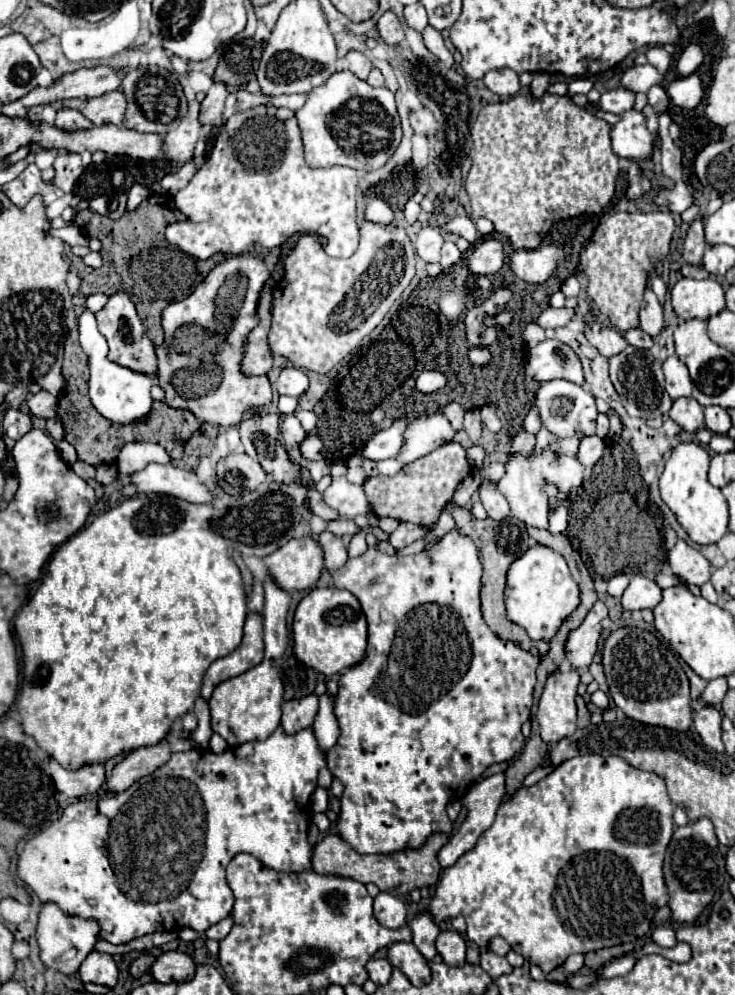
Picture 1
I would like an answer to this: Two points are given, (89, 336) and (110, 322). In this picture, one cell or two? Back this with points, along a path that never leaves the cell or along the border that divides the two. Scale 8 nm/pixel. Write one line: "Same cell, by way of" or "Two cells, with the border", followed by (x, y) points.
Two cells, with the border (95, 314), (98, 331), (107, 341), (109, 349), (107, 358), (112, 363), (117, 363), (126, 369), (148, 375), (154, 381)

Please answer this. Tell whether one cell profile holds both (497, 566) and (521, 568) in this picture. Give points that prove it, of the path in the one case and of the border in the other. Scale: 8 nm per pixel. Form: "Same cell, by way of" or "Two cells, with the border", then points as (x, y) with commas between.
Two cells, with the border (534, 543), (529, 551), (526, 551), (526, 553), (510, 565), (507, 572), (504, 601), (507, 618), (512, 622)

